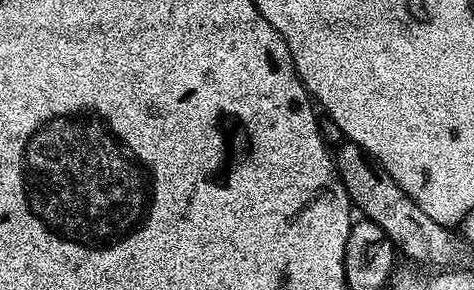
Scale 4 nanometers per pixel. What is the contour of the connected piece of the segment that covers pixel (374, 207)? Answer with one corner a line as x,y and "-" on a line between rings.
343,140
342,146
333,150
334,163
338,167
338,174
344,183
344,187
350,196
350,204
355,210
358,209
363,218
380,227
392,239
395,250
402,253
410,261
419,261
422,265
442,265
438,267
450,267
458,257
458,241
453,237
451,230
445,225
436,223
429,215
424,215
420,207
410,198
384,171
384,167
368,151
364,151
356,143

